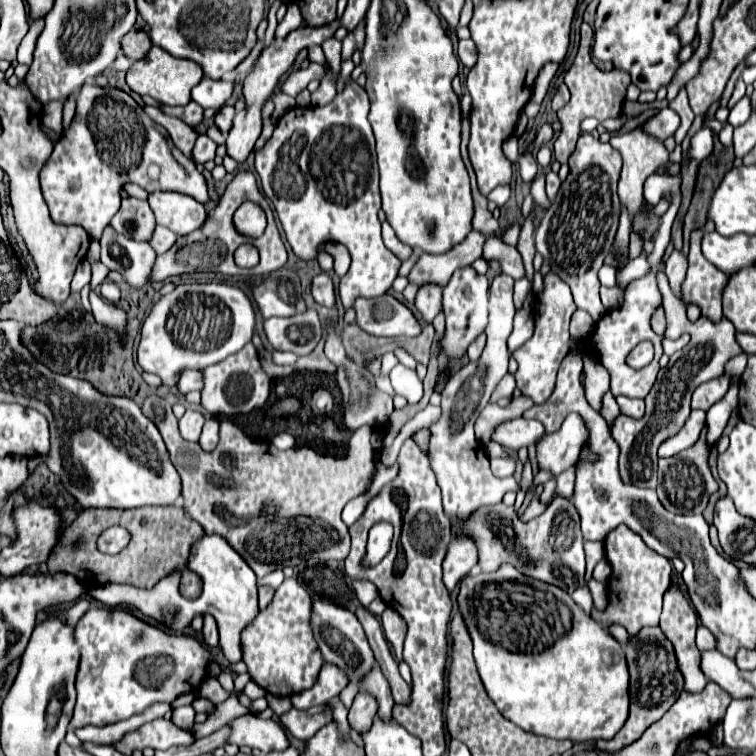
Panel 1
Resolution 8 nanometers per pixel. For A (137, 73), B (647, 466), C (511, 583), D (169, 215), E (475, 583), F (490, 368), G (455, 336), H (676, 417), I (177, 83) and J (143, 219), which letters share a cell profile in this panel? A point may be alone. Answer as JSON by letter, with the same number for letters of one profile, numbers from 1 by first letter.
{"A":1,"B":2,"C":3,"D":4,"E":3,"F":5,"G":6,"H":2,"I":1,"J":7}

